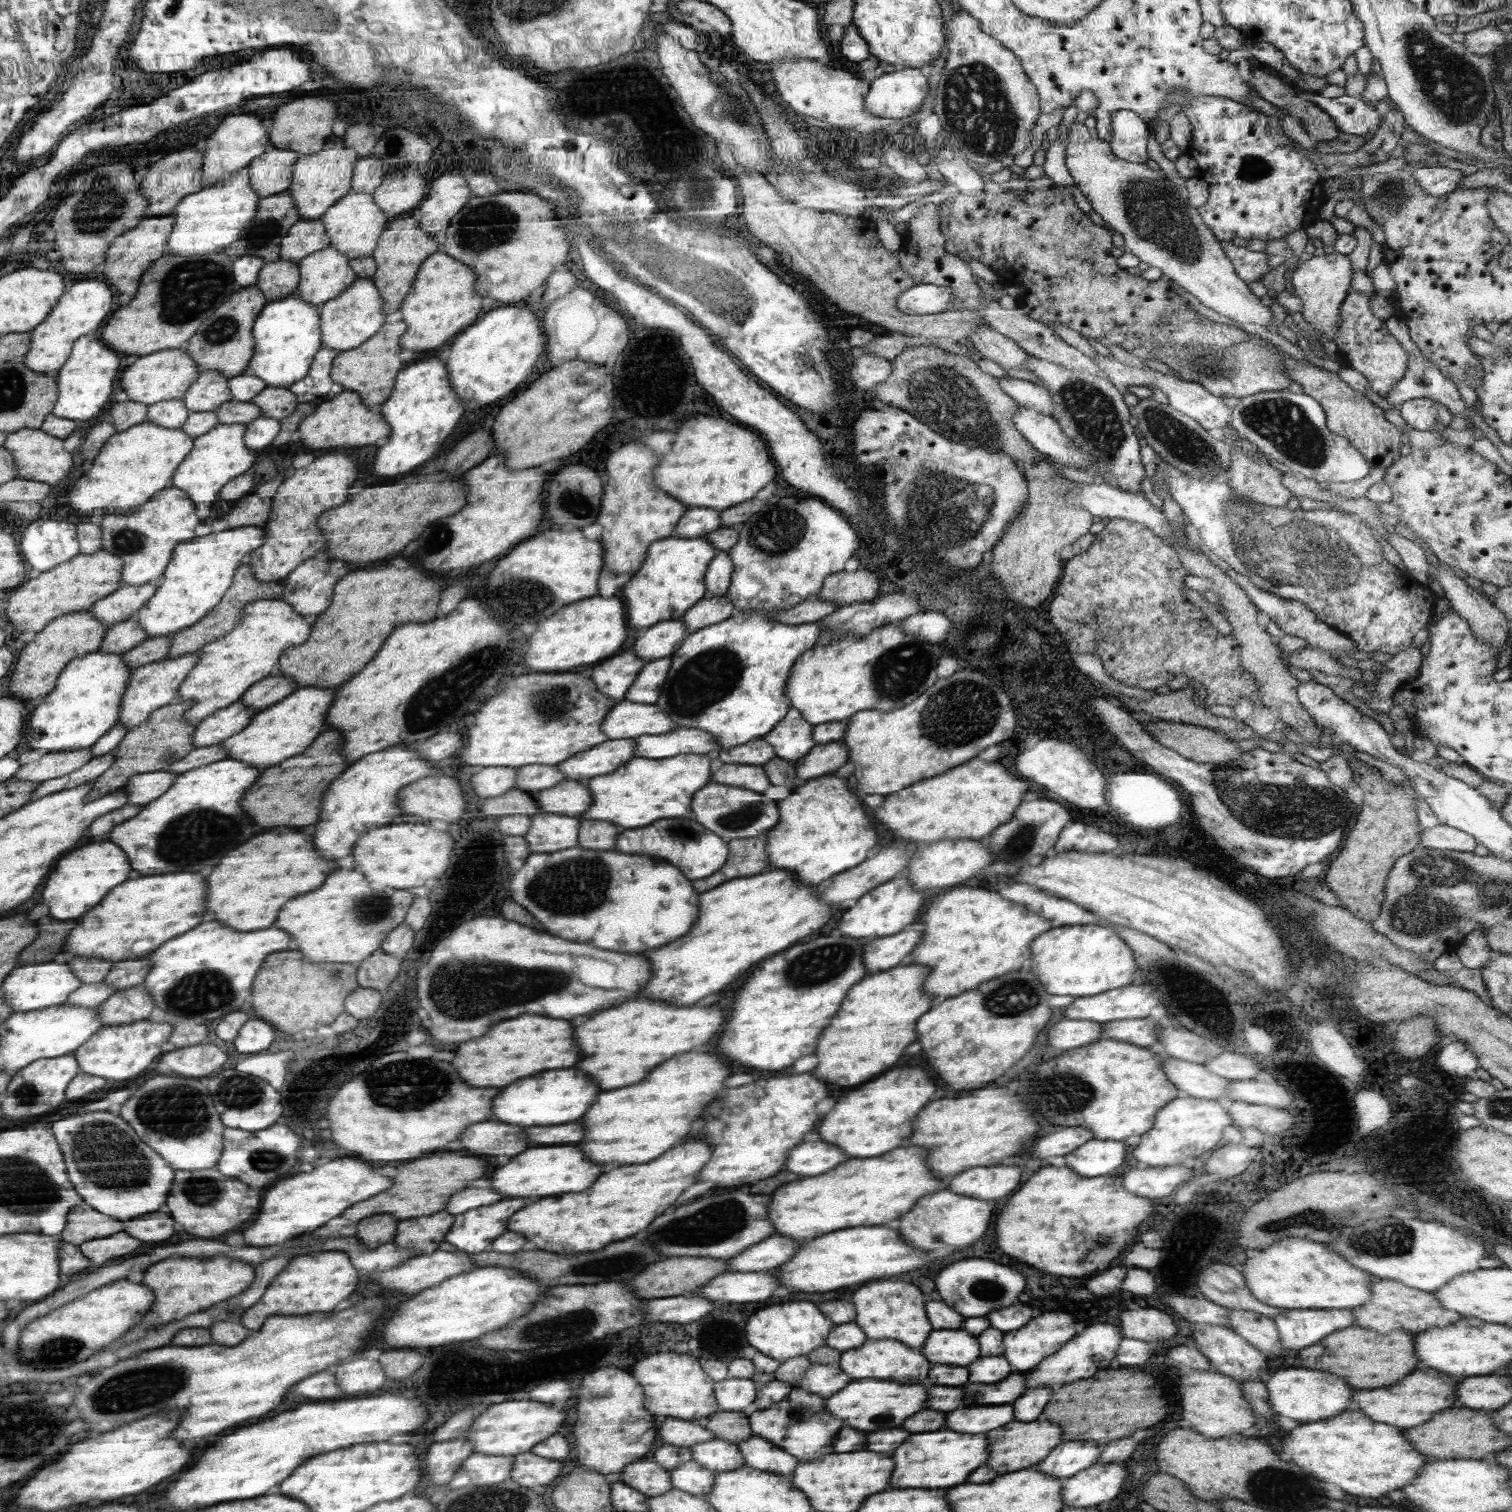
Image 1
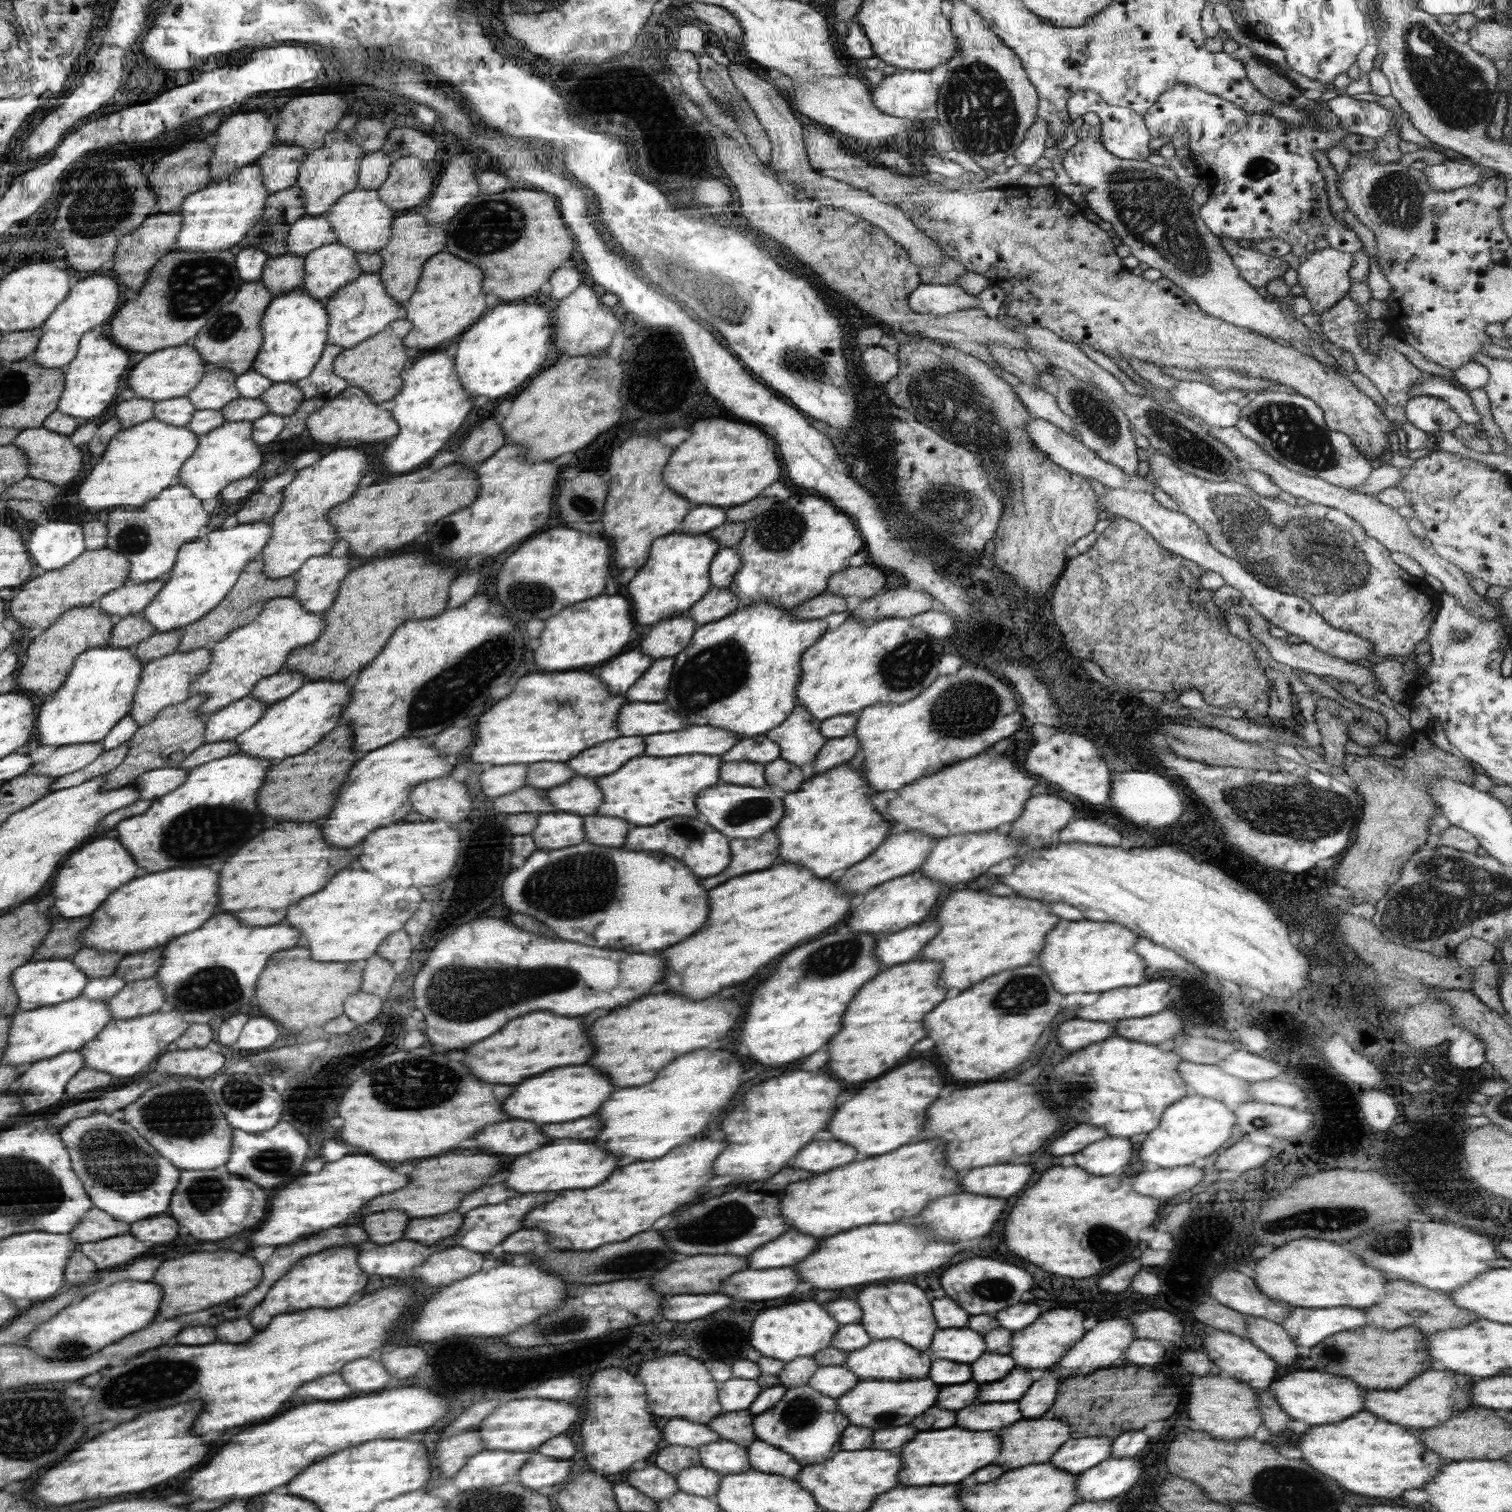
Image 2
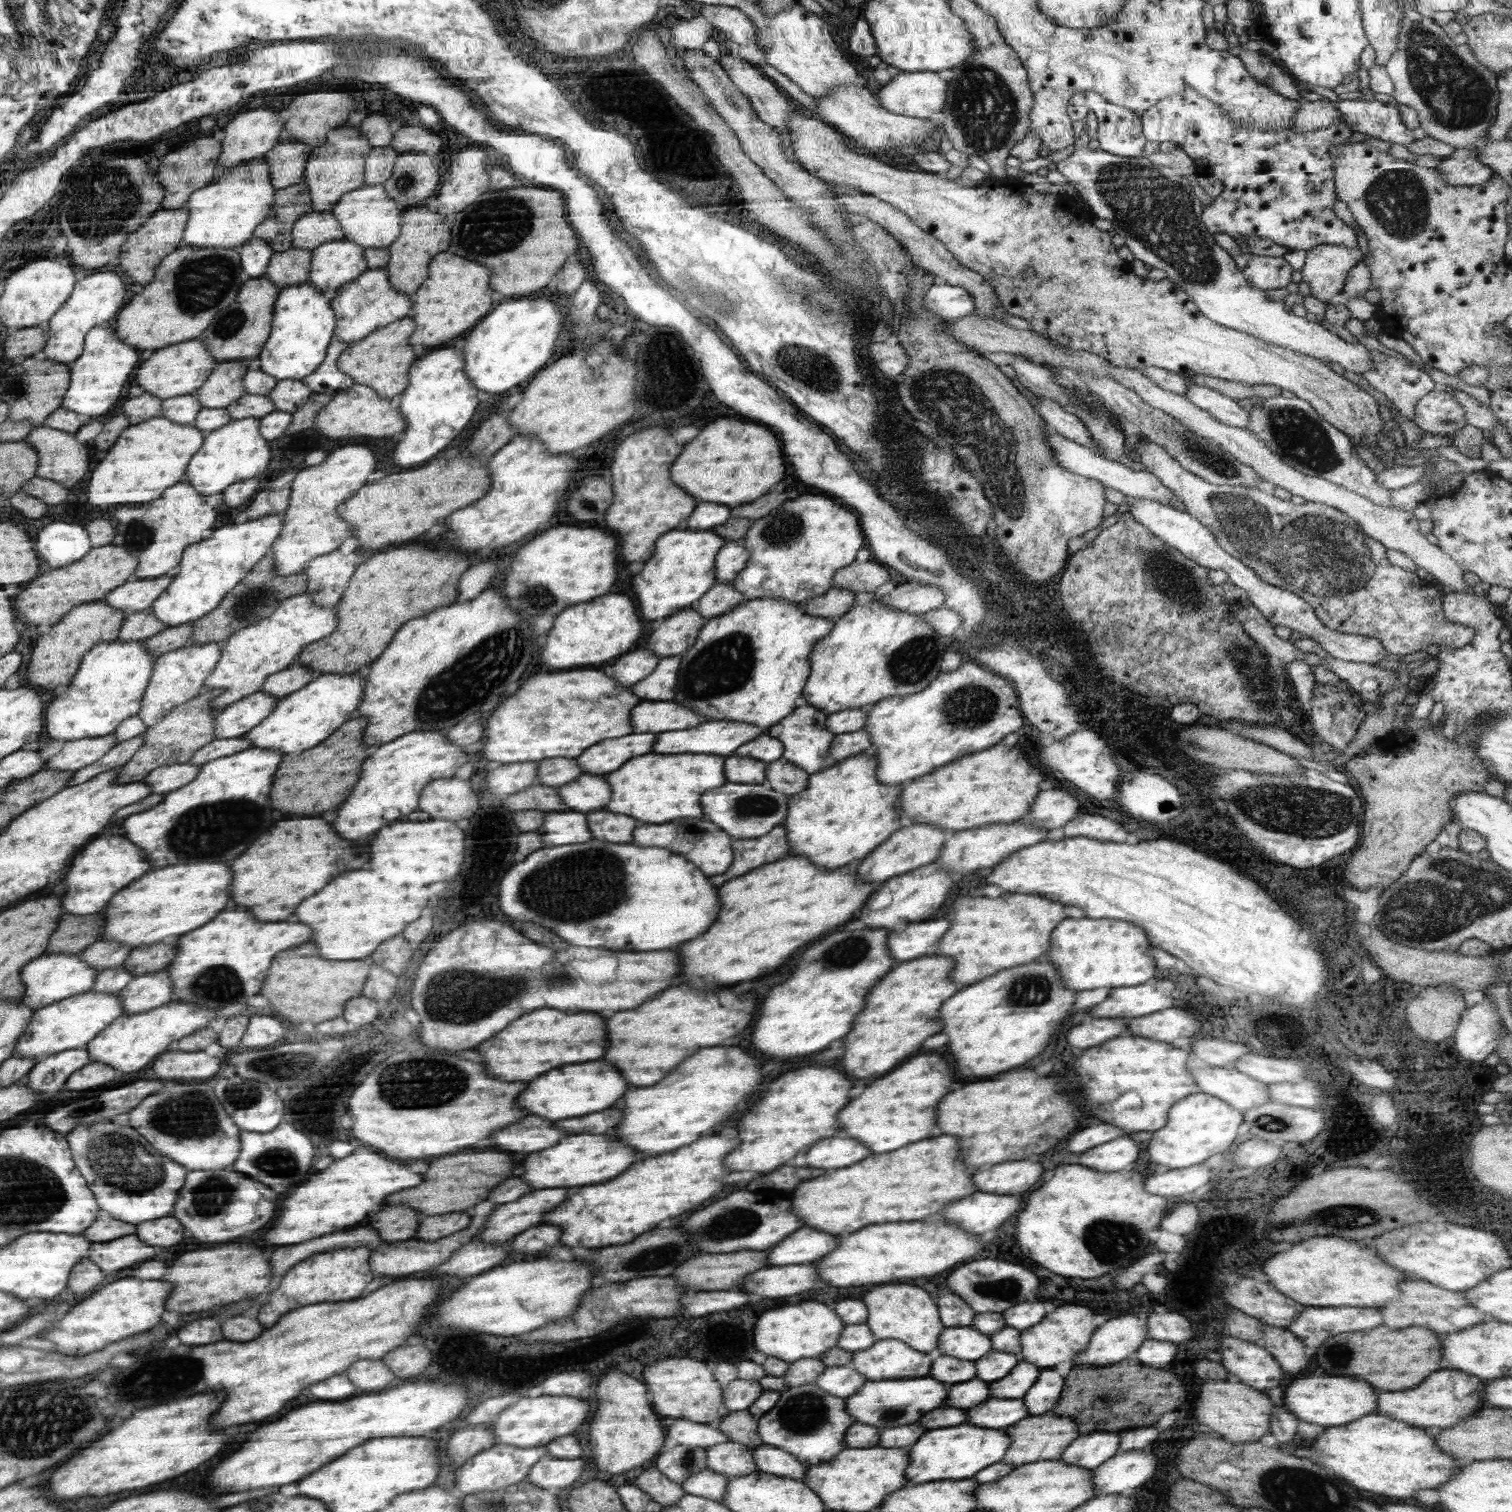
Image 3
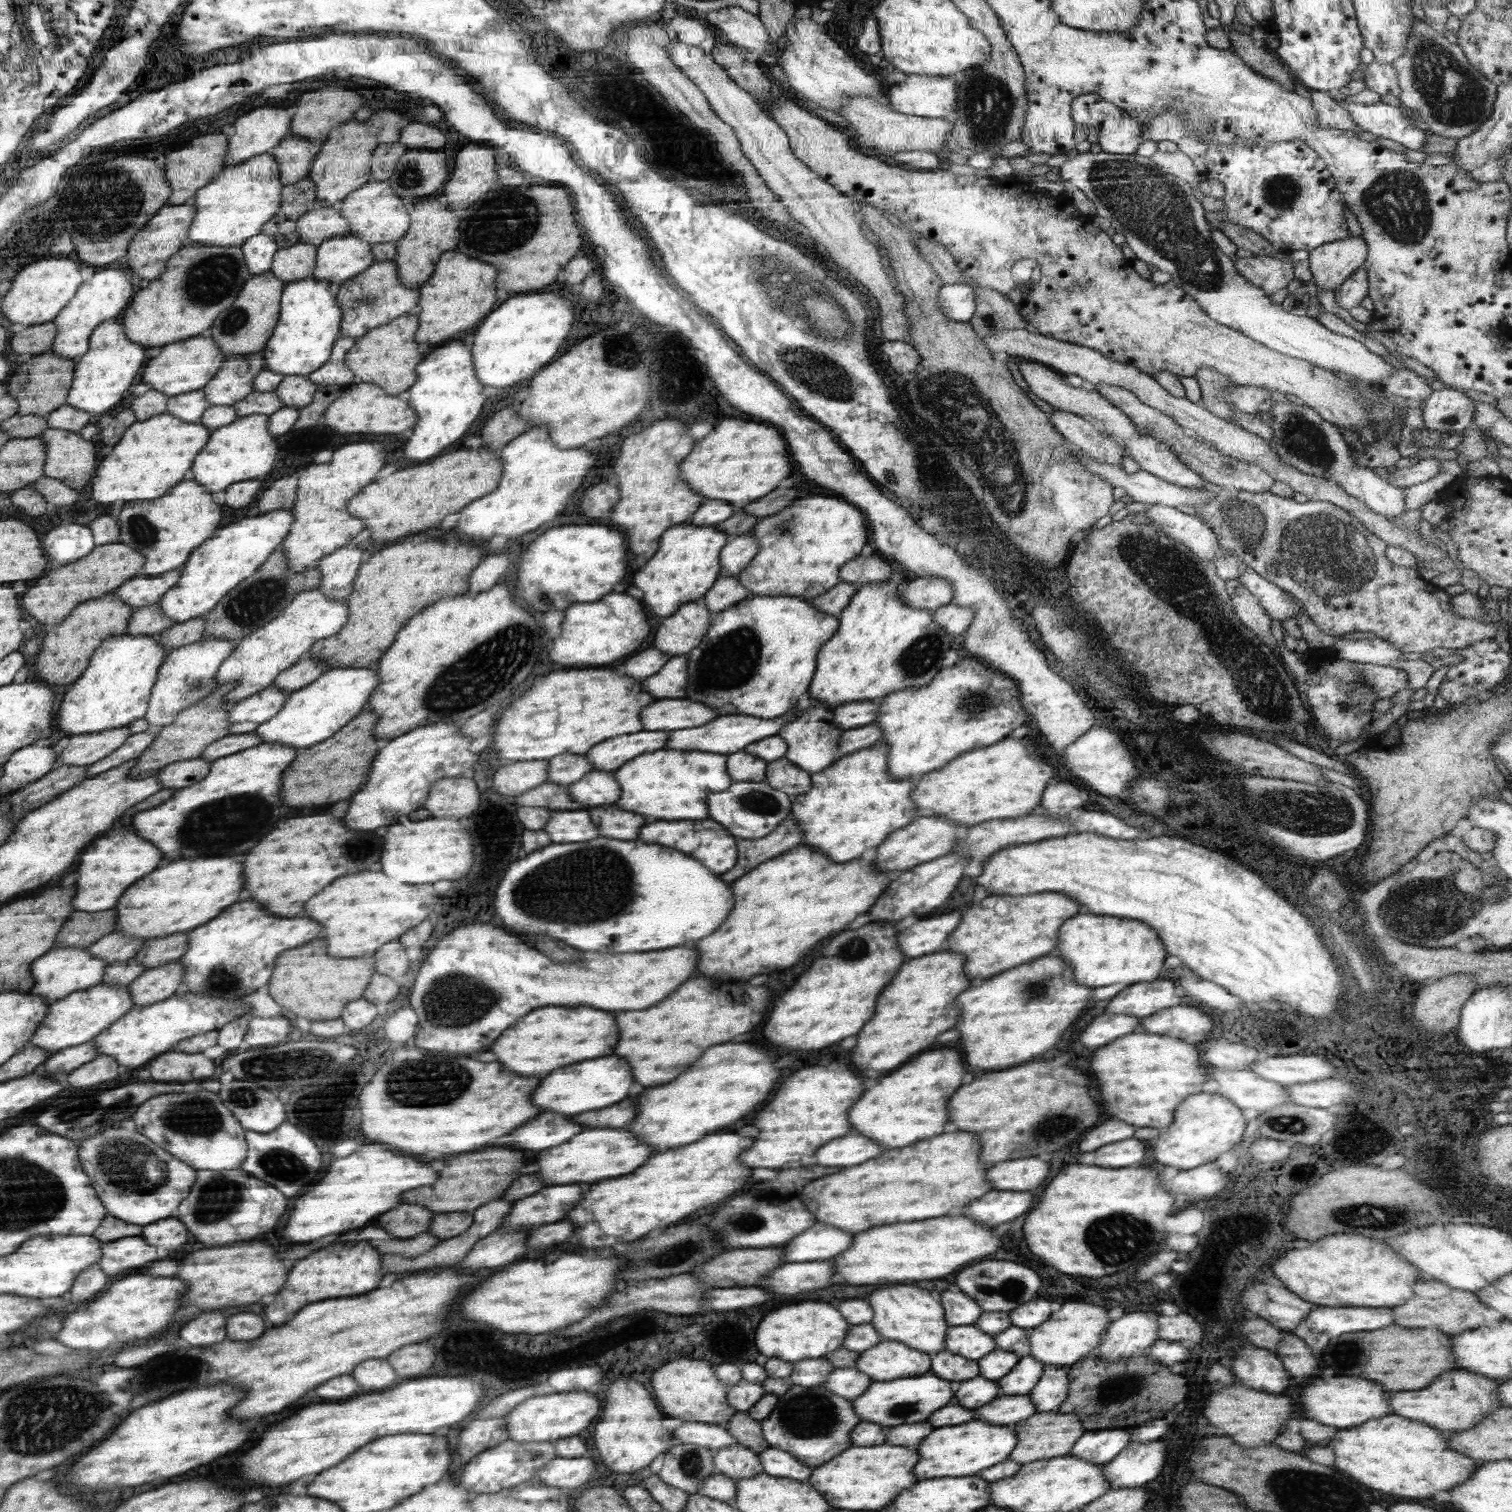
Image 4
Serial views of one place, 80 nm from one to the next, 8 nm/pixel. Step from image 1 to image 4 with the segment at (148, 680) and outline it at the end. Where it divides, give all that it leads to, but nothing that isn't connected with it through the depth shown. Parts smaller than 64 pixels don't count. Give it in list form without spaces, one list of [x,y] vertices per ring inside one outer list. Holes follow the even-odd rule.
[[[206,638],[167,652],[166,661],[159,669],[159,676],[150,694],[149,710],[146,714],[152,729],[172,725],[178,714],[212,695],[219,687],[218,672],[223,662],[234,653],[235,641],[230,639]]]

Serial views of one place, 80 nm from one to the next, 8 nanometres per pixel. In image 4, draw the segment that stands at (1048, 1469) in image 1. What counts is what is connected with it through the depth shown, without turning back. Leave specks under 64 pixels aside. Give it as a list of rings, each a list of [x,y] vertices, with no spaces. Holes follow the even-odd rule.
[[[1132,1428],[1085,1431],[1070,1455],[1104,1465],[1116,1458],[1131,1443]]]

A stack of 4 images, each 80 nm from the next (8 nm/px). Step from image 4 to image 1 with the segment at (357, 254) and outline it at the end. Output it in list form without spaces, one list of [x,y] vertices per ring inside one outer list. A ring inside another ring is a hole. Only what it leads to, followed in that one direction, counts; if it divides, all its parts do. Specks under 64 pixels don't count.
[[[330,245],[298,262],[301,276],[296,293],[298,298],[313,306],[322,306],[342,295],[357,280],[349,259],[336,249]]]

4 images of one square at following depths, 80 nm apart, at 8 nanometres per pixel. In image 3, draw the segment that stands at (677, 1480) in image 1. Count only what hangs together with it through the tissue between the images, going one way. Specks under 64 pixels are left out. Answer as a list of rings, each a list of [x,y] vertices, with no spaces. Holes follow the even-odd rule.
[[[707,1468],[691,1474],[683,1482],[685,1492],[722,1502],[727,1493],[728,1477]]]

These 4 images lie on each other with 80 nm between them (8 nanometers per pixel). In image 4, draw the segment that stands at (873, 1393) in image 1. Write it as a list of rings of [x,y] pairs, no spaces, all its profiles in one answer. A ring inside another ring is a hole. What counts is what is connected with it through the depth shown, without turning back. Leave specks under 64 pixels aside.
[[[926,1374],[918,1378],[898,1378],[892,1382],[874,1381],[870,1384],[868,1392],[852,1400],[852,1404],[858,1406],[858,1414],[862,1414],[862,1420],[870,1420],[882,1426],[900,1426],[926,1420],[934,1410],[946,1406],[952,1398],[954,1398],[952,1382],[942,1380],[934,1374]]]

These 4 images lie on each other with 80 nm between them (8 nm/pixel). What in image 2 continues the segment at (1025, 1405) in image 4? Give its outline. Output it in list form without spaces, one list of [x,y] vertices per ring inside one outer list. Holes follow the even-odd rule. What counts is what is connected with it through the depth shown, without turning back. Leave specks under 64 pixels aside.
[[[1018,1402],[972,1404],[956,1412],[956,1424],[968,1430],[998,1430],[1022,1418]]]

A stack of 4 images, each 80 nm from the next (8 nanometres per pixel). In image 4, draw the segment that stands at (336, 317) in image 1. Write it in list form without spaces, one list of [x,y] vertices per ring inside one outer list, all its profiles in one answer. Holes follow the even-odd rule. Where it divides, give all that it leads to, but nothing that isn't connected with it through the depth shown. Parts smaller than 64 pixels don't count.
[[[394,261],[375,262],[364,273],[349,278],[340,285],[337,295],[342,309],[341,336],[360,338],[369,330],[388,325],[418,306],[418,288],[407,287],[399,279],[399,268]]]

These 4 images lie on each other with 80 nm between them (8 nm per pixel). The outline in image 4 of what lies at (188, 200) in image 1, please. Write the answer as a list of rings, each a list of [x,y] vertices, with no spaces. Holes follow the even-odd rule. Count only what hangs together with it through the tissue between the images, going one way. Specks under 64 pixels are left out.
[[[271,154],[249,158],[239,165],[225,165],[208,185],[198,190],[191,201],[197,206],[189,243],[202,242],[206,246],[242,246],[244,242],[265,231],[270,219],[281,210],[284,186],[279,164]]]

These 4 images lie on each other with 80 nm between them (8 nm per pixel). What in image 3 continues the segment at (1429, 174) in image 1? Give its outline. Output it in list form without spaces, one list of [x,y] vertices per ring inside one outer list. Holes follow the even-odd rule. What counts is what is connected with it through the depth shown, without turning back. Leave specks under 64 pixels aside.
[[[1468,147],[1455,148],[1436,168],[1443,179],[1453,185],[1479,185],[1495,175],[1492,168],[1485,165]]]

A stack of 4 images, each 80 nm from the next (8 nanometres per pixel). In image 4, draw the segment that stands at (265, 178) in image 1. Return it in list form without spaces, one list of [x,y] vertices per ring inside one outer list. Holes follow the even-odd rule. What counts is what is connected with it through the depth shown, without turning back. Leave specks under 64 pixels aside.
[[[291,132],[274,150],[283,186],[308,179],[311,166],[321,152],[321,144]]]

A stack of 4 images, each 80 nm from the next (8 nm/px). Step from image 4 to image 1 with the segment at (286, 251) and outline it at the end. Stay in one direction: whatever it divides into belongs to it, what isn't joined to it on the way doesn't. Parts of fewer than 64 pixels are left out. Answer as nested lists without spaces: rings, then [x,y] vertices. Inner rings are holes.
[[[279,259],[265,262],[256,286],[262,290],[268,302],[274,302],[295,295],[300,277],[298,263]]]

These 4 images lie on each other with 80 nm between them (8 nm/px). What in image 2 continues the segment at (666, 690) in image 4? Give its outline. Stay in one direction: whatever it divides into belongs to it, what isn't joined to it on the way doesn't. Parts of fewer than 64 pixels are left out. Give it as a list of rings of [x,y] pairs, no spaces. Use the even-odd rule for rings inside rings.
[[[675,657],[656,660],[654,670],[652,668],[647,670],[650,674],[646,674],[646,678],[642,678],[642,682],[638,682],[634,690],[630,690],[630,698],[634,698],[634,702],[640,702],[640,700],[664,702],[674,663]]]

